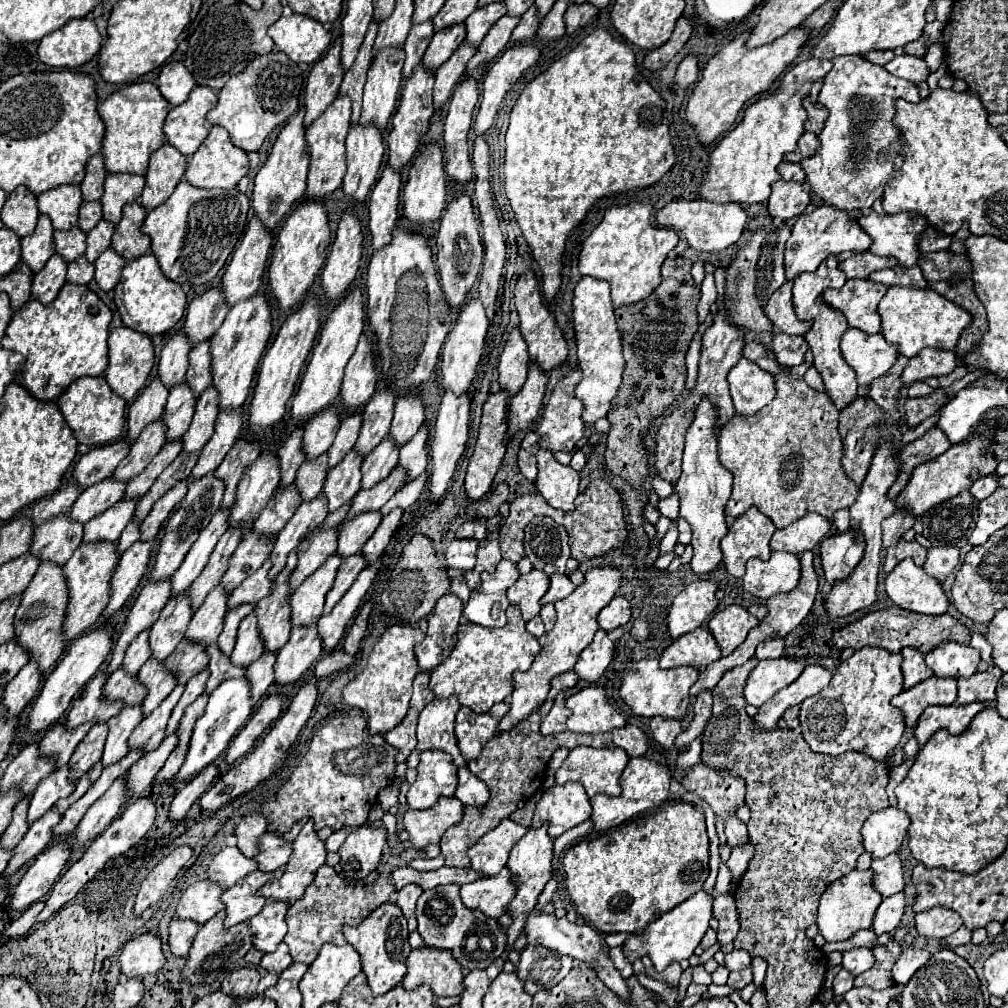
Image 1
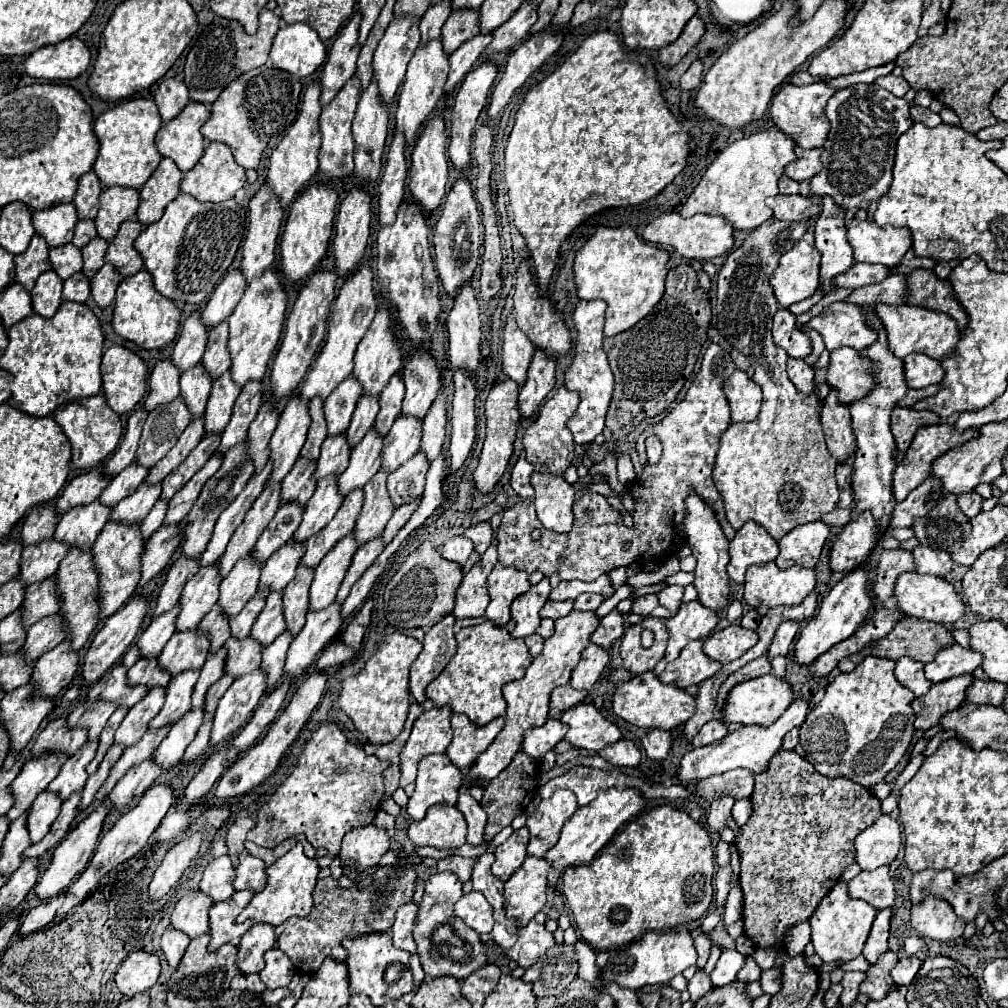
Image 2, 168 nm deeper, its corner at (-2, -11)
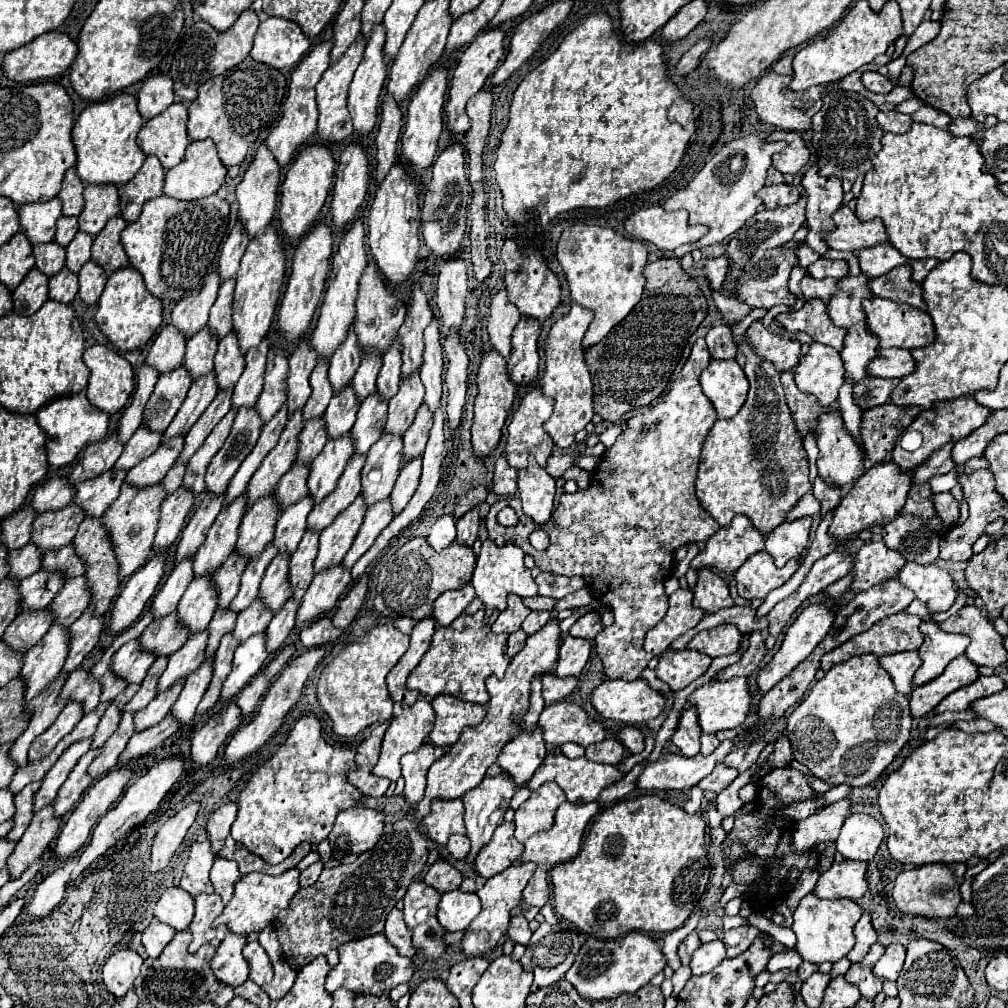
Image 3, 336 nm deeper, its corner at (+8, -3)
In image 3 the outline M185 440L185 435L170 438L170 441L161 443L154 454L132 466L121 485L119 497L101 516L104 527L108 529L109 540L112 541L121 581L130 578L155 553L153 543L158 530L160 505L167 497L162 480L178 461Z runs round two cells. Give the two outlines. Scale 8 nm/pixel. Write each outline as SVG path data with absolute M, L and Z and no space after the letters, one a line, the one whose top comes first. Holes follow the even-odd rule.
M180 435L161 443L154 454L130 468L124 481L139 487L153 486L162 482L169 469L178 461L185 440L185 435Z
M124 481L119 497L102 514L103 525L108 529L109 540L112 541L112 551L115 553L116 563L119 566L121 581L130 578L155 553L153 543L158 530L160 505L165 497L167 497L167 491L163 488L162 482L153 486L139 487Z

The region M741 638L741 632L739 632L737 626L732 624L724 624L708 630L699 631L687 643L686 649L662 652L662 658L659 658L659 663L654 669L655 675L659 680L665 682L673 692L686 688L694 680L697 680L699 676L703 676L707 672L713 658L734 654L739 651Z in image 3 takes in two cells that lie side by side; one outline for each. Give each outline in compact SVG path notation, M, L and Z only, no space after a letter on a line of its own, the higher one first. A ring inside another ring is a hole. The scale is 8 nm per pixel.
M724 624L699 631L687 643L686 649L701 652L713 659L716 656L734 654L739 651L741 638L742 634L739 632L737 626Z
M683 649L662 652L662 658L658 662L654 669L655 675L675 692L703 676L712 659L701 652Z

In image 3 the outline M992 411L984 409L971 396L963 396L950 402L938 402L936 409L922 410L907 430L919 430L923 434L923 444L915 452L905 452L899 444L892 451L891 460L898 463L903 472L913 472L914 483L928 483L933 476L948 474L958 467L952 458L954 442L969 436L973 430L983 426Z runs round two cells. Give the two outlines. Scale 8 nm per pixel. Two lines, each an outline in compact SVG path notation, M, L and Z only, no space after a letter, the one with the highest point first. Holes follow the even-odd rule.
M963 396L962 398L957 398L950 402L938 402L936 409L932 410L922 410L917 419L907 427L907 430L919 430L923 434L923 444L921 448L917 448L915 452L905 452L899 444L895 446L892 451L891 460L898 463L903 472L913 472L918 468L920 464L926 462L927 459L938 450L939 447L944 444L958 442L966 436L969 436L973 430L983 426L989 416L991 416L992 411L984 409L983 406L979 405L971 396Z
M954 443L944 444L938 450L935 450L926 462L920 464L913 471L914 483L928 483L933 476L948 474L958 467L959 465L952 458L952 447L954 447Z

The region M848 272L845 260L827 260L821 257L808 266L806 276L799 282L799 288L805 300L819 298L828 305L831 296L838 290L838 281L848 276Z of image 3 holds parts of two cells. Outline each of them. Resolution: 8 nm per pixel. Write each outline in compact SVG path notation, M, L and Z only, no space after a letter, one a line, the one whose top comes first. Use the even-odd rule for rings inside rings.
M821 257L808 266L806 275L816 279L823 279L828 277L836 278L836 280L839 281L844 276L848 276L848 272L849 267L845 260L827 260Z
M806 275L799 282L799 288L801 288L805 300L819 298L825 305L828 305L831 296L838 290L838 281L836 278L816 279Z

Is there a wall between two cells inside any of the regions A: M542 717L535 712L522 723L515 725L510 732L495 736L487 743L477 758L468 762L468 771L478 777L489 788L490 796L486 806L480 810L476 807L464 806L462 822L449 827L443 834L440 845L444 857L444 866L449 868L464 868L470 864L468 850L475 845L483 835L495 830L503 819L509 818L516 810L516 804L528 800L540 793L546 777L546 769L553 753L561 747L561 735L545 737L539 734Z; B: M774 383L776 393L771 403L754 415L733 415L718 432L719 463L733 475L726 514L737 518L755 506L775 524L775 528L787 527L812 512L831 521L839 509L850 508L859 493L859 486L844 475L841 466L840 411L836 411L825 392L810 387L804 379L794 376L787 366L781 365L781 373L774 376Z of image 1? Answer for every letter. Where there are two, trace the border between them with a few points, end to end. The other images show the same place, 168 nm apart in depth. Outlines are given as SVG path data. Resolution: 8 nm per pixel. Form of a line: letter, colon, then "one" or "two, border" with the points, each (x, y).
A: one
B: one

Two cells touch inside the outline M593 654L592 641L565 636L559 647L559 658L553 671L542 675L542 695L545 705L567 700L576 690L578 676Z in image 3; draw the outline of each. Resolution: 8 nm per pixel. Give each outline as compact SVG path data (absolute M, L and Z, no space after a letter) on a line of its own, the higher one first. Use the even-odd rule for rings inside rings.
M565 636L559 647L559 658L553 669L553 673L559 678L581 675L590 655L593 654L592 641L586 638Z
M549 671L542 675L541 682L545 705L550 705L567 700L567 697L576 690L578 677L559 678L553 671Z

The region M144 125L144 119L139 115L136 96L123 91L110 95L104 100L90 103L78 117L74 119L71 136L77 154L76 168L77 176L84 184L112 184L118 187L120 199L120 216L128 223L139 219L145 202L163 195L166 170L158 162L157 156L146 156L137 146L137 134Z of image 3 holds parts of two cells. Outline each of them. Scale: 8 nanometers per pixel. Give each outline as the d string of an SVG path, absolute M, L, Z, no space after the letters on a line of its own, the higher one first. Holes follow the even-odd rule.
M123 91L104 100L90 103L74 119L71 136L77 154L77 176L84 184L122 186L133 178L145 163L146 154L137 146L137 134L144 125L139 115L136 96Z
M146 156L145 163L141 166L141 169L137 171L137 174L133 175L133 178L118 186L118 194L120 199L120 216L128 223L133 223L139 219L141 211L145 202L163 195L163 188L165 183L166 170L163 169L163 165L158 162L157 156Z

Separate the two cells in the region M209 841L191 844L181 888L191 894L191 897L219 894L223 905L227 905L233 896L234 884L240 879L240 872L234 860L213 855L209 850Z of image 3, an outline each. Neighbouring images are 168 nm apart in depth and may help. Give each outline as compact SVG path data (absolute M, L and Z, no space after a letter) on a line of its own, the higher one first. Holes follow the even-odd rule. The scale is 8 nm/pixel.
M209 841L193 842L189 848L189 860L183 870L181 888L191 894L191 897L214 893L210 881L210 870L216 855L209 850Z
M215 857L210 870L210 881L215 894L227 905L231 901L234 892L234 884L240 879L240 872L234 860Z

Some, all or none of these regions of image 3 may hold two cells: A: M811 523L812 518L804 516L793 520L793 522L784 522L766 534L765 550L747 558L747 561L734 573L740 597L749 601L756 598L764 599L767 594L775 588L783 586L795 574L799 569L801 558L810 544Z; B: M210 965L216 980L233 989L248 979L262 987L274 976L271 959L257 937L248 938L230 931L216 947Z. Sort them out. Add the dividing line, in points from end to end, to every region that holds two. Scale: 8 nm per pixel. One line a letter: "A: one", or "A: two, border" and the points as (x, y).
A: two, border (764, 550), (778, 567), (781, 567), (789, 559), (800, 559)
B: two, border (249, 938), (241, 950), (242, 956), (248, 964), (249, 978)

